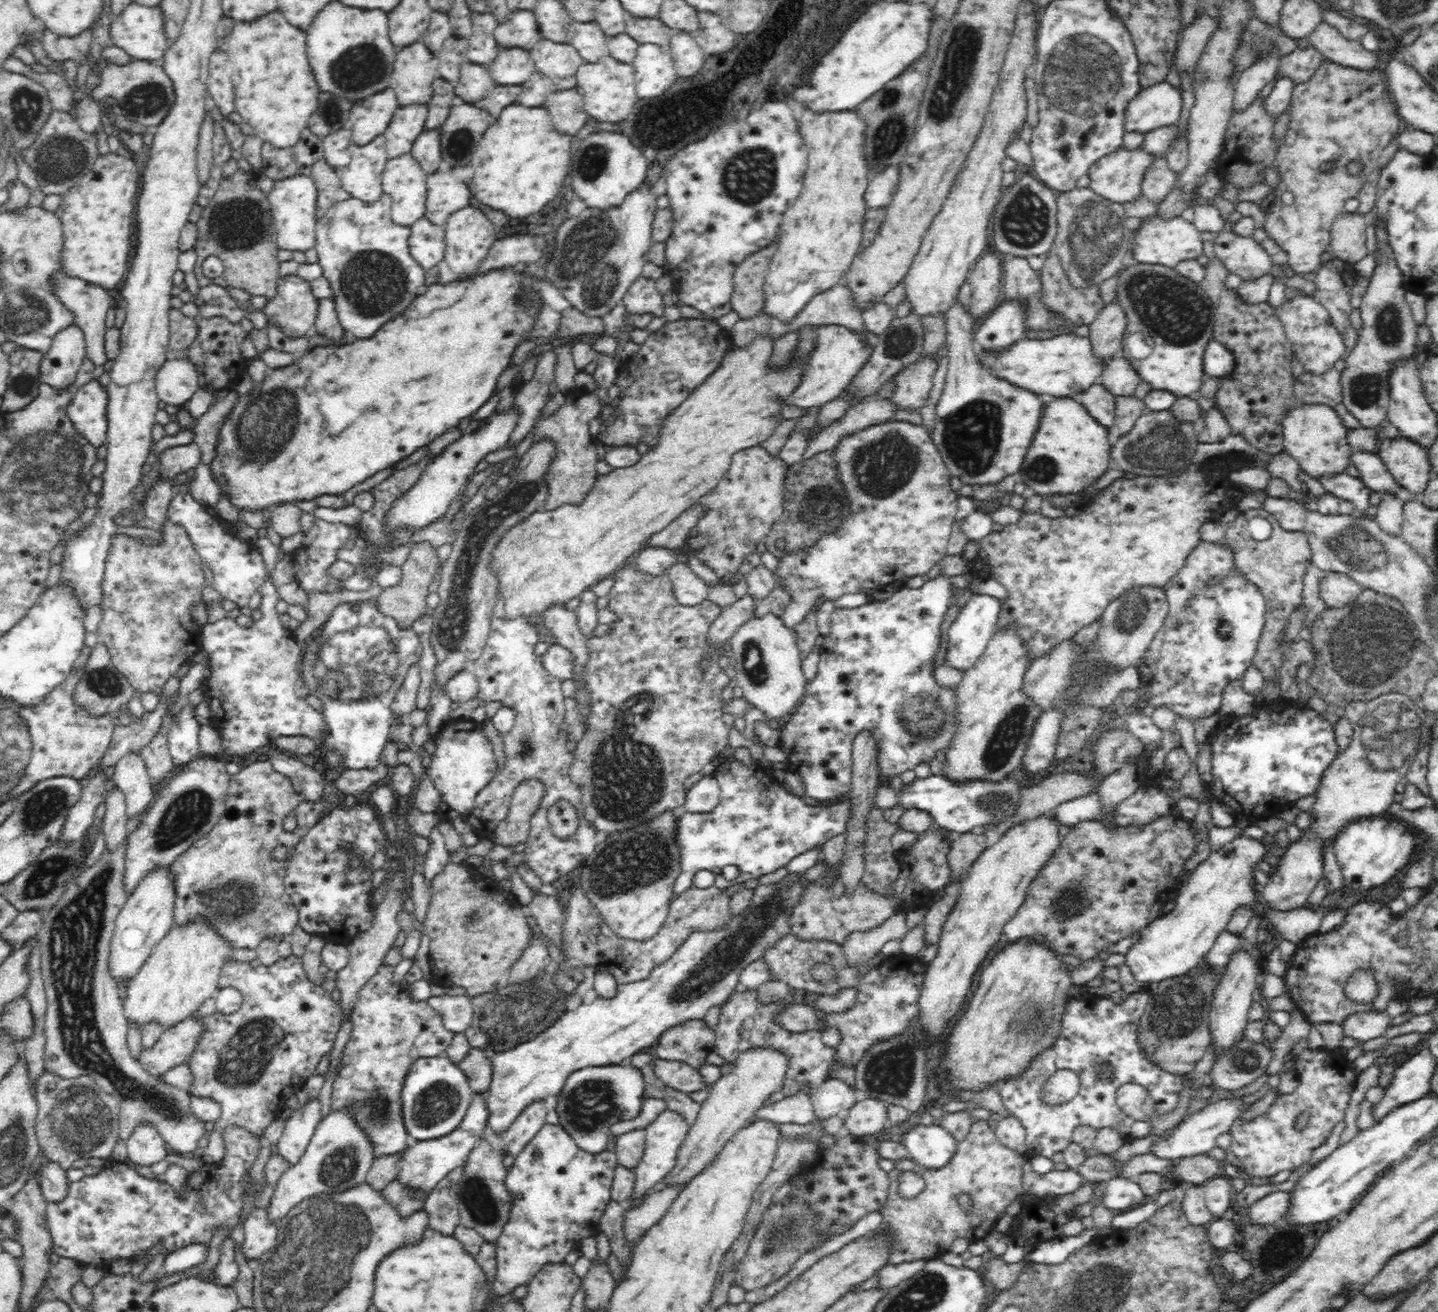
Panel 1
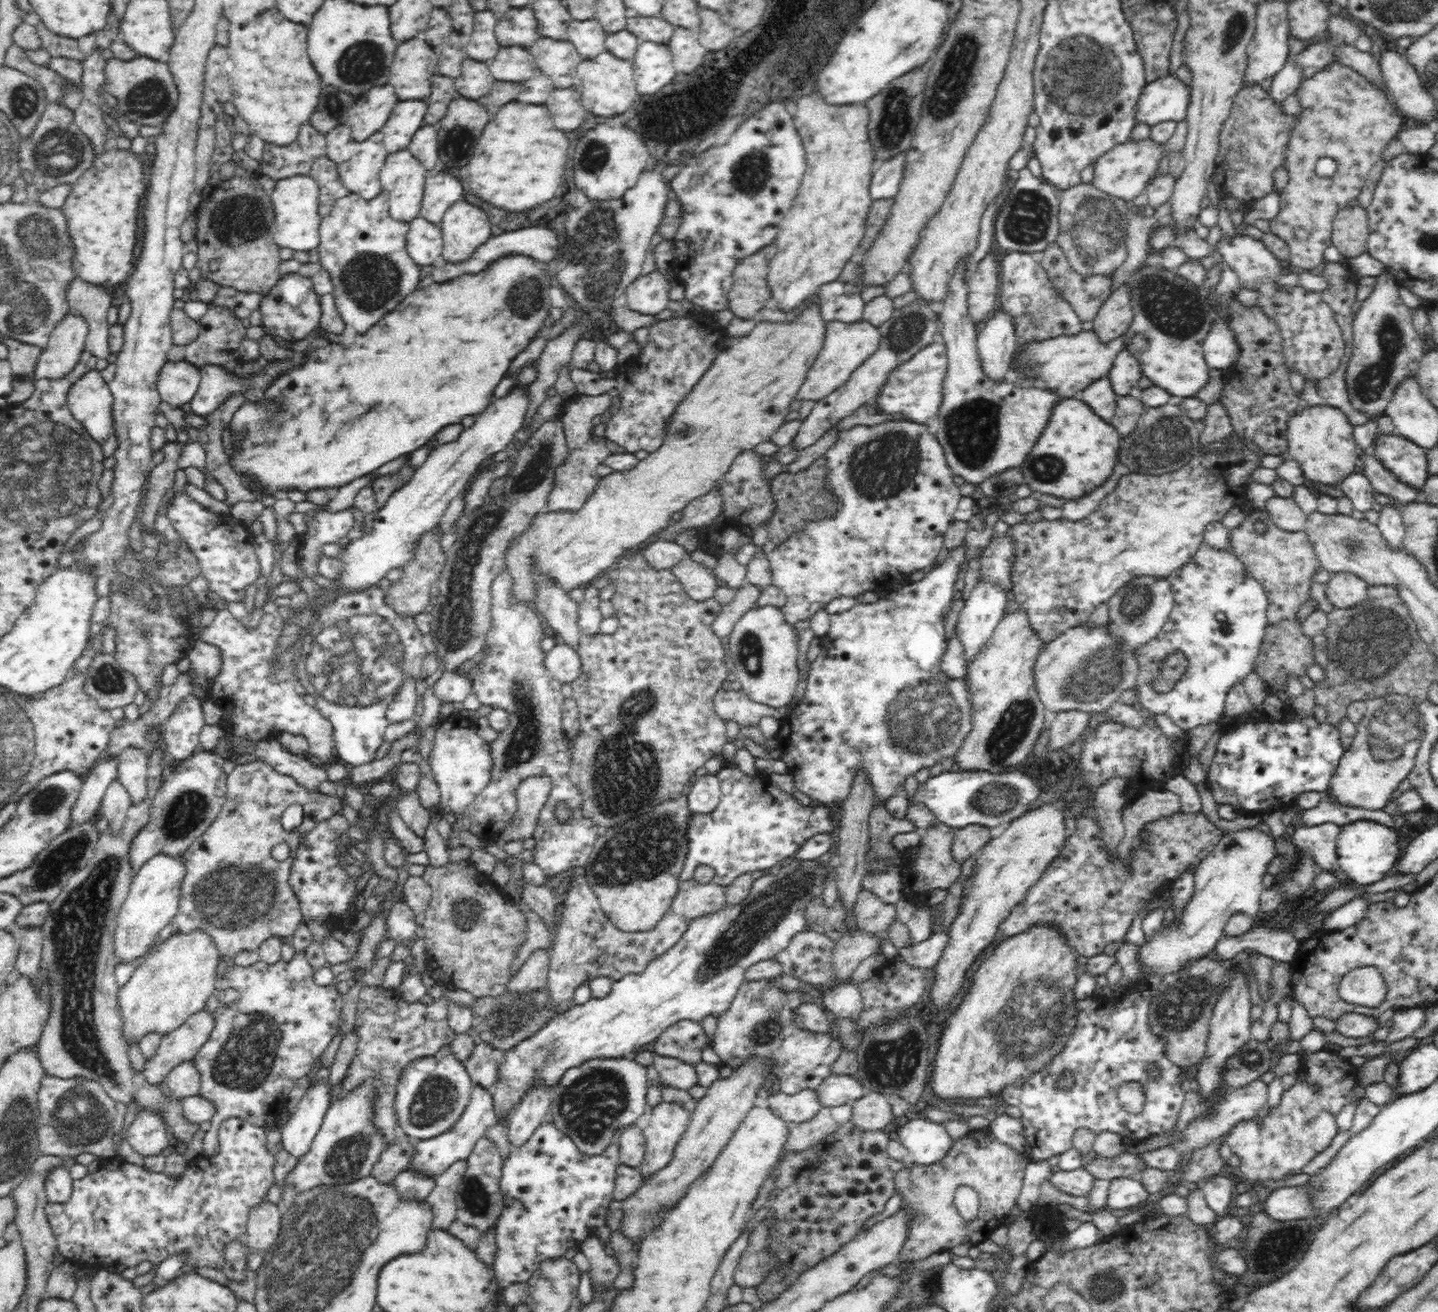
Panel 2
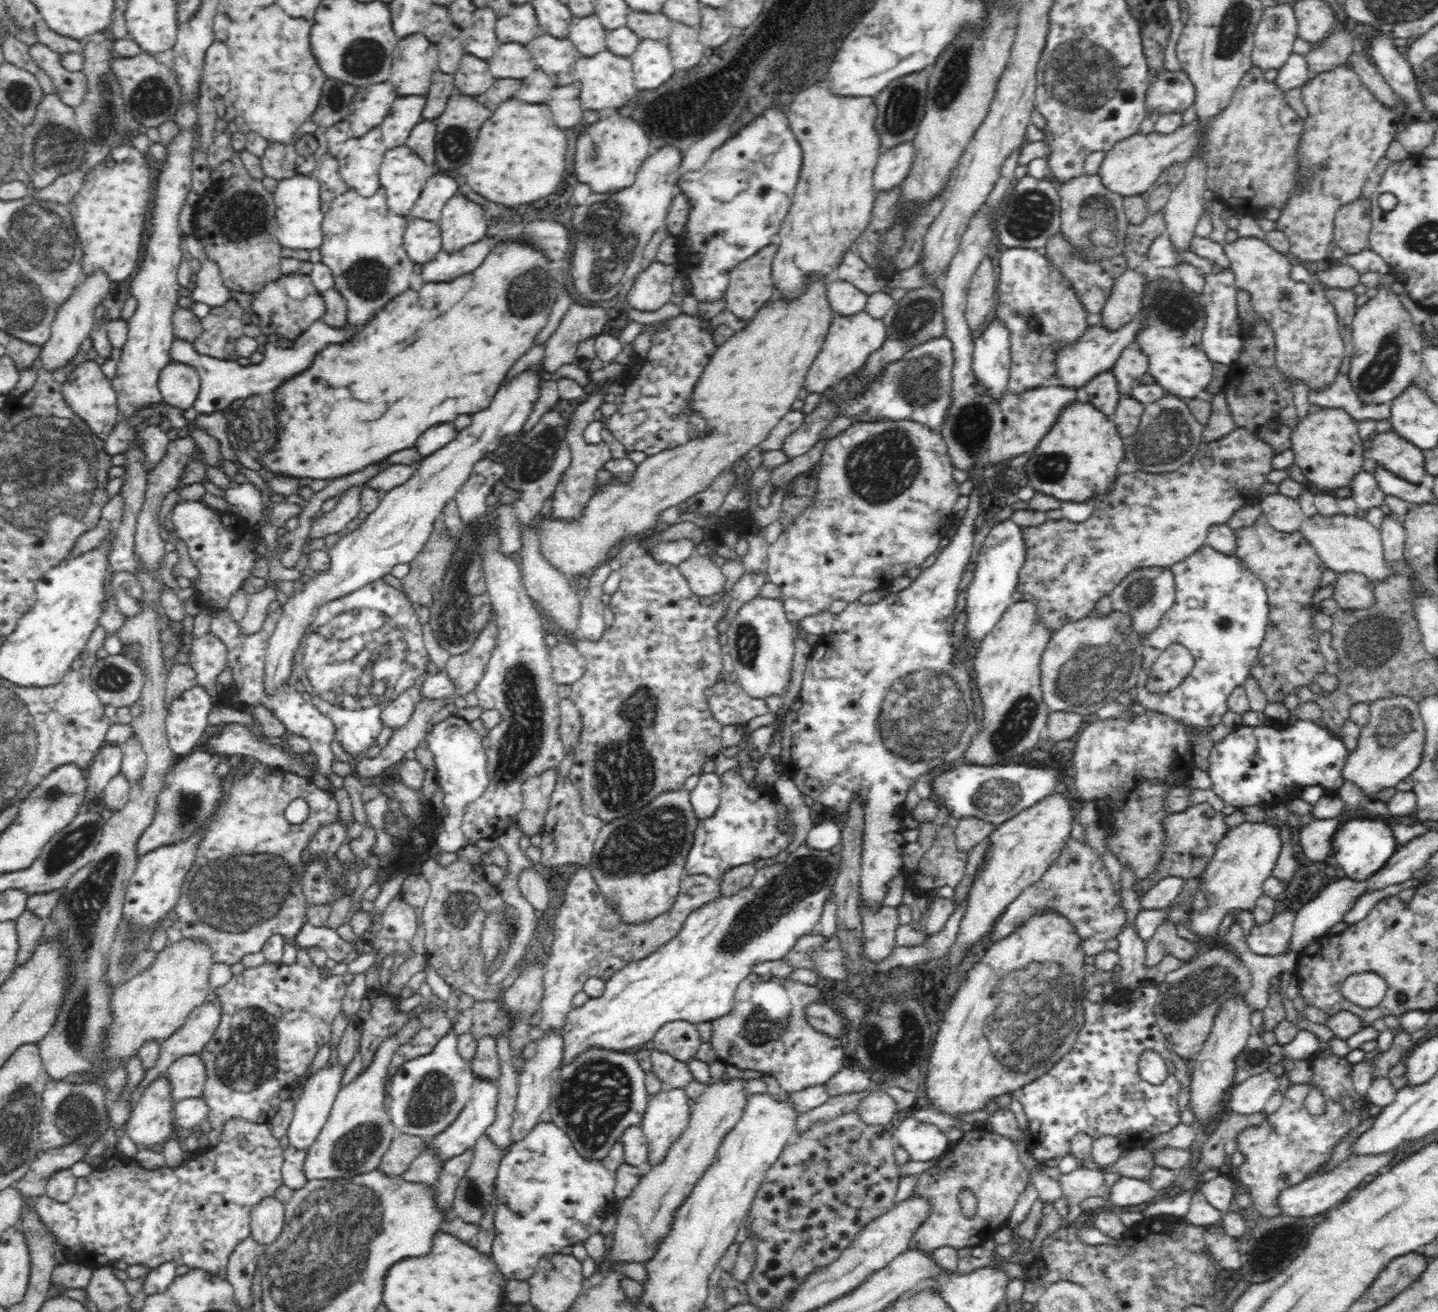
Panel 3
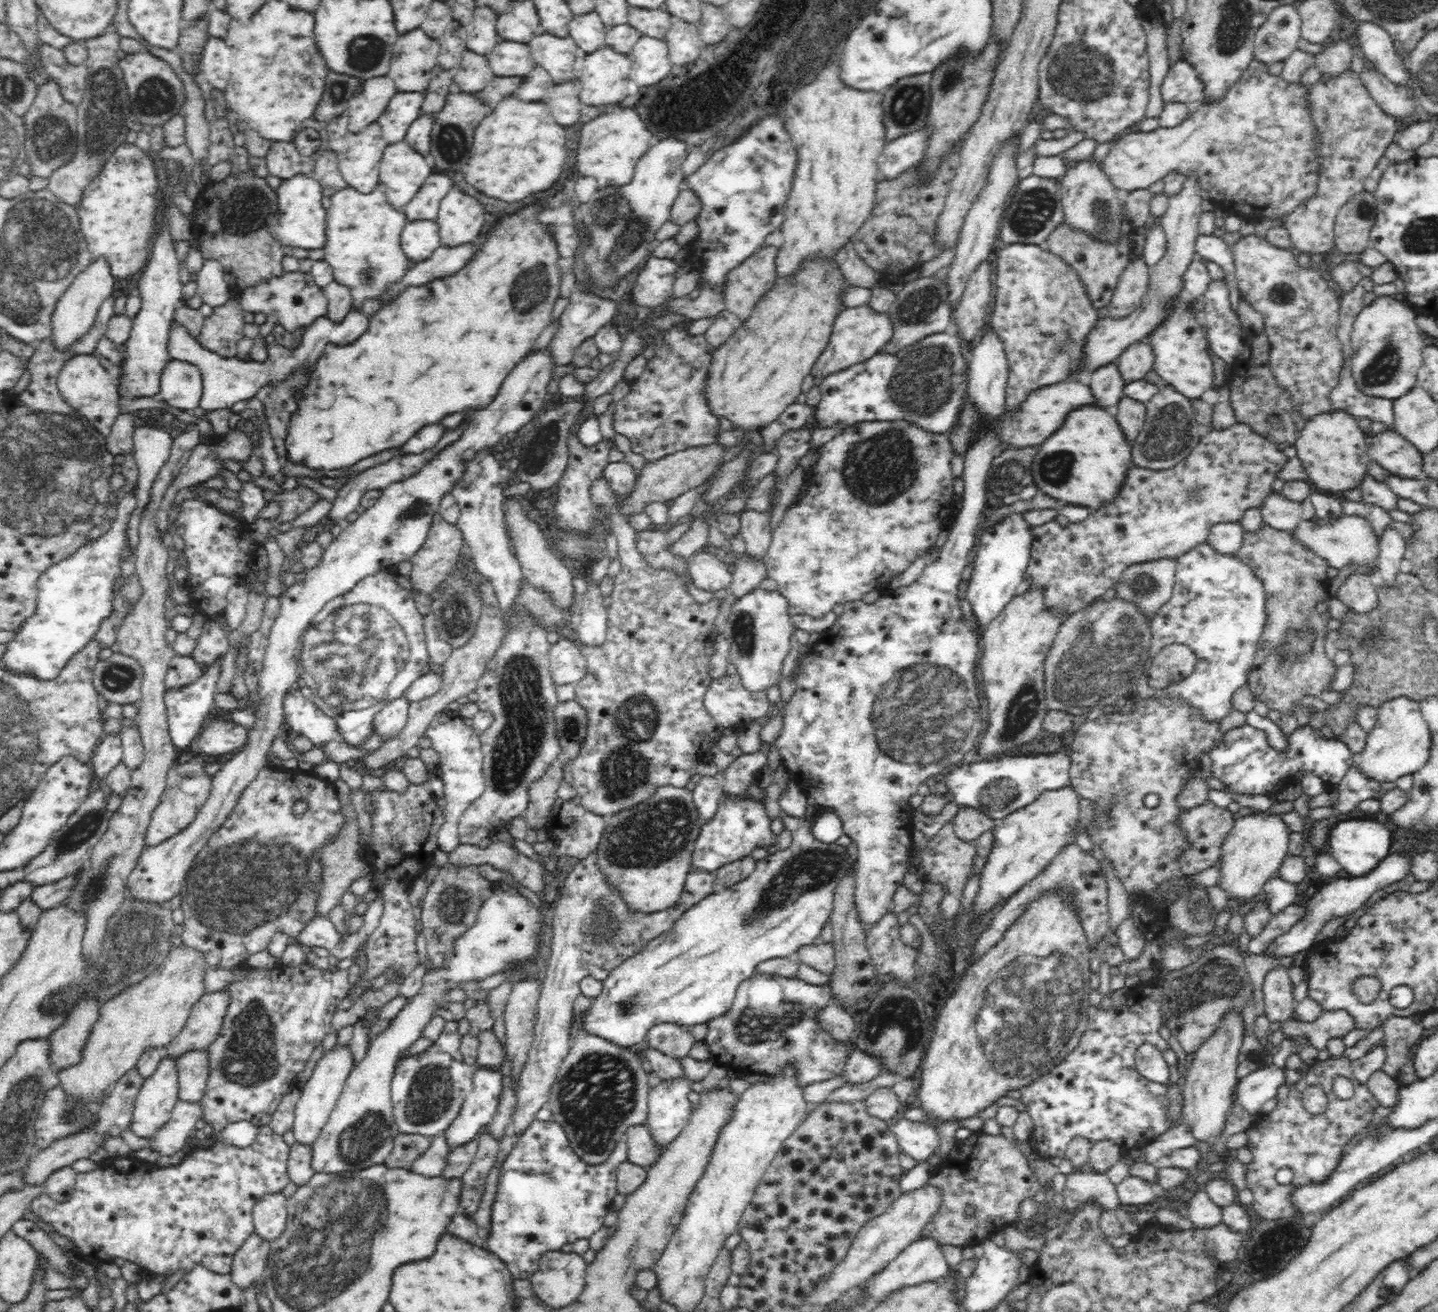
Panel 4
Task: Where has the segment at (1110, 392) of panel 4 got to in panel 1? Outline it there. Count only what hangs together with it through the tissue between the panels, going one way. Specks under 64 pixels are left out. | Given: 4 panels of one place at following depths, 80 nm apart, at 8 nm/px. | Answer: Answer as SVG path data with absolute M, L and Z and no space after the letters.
M1093 384L1080 396L1082 405L1107 430L1115 426L1115 396L1103 384Z

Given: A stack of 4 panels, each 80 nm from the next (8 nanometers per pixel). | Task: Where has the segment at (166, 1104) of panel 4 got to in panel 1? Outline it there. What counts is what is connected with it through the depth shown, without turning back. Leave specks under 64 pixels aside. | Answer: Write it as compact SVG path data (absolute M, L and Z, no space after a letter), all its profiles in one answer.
M147 1123L133 1130L133 1133L125 1140L128 1150L128 1159L134 1166L152 1166L162 1162L167 1156L169 1149L158 1130Z

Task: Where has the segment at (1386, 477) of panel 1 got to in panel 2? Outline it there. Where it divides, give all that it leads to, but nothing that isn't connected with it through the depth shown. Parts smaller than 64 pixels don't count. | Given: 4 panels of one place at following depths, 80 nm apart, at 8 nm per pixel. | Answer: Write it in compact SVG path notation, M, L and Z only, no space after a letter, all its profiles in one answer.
M1361 451L1359 461L1364 465L1363 476L1370 482L1372 488L1380 494L1392 497L1401 504L1422 501L1421 490L1414 489L1396 479L1374 456L1371 451Z

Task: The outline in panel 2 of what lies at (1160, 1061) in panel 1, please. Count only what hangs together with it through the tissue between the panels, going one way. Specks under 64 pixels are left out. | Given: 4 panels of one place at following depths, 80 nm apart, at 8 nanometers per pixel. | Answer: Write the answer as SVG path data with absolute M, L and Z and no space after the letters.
M1204 1006L1200 1018L1184 1032L1166 1030L1162 1026L1151 1026L1155 1035L1166 1041L1165 1055L1171 1063L1181 1069L1197 1065L1206 1052L1209 1037L1209 1023L1213 1014L1212 1006Z

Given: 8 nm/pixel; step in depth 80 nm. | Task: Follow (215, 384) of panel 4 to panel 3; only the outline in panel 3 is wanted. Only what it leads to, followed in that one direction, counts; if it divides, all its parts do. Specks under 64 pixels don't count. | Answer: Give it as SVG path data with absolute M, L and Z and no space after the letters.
M317 320L294 341L295 345L292 348L284 350L268 343L264 348L264 362L261 361L256 366L240 366L232 362L232 359L226 361L226 359L196 353L191 342L178 341L178 339L172 343L171 358L175 362L193 366L197 370L200 377L200 391L192 408L197 414L208 416L214 412L222 412L232 402L239 399L245 400L252 394L269 397L273 391L277 390L276 386L292 378L294 374L300 374L302 370L306 370L312 364L314 354L321 352L326 345L345 343L346 336L348 336L348 329L345 327L336 329L336 327L326 325L322 320Z

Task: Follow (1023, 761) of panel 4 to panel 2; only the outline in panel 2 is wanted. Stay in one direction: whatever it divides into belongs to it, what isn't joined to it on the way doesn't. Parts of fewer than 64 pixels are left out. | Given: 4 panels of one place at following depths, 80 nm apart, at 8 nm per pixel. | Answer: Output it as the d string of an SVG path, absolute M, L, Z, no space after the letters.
M1016 769L1000 774L986 771L947 771L918 784L913 796L908 798L908 804L926 805L936 815L936 820L955 830L974 823L990 828L1022 816L1028 811L1028 804L1038 796L1040 786L1030 776Z

